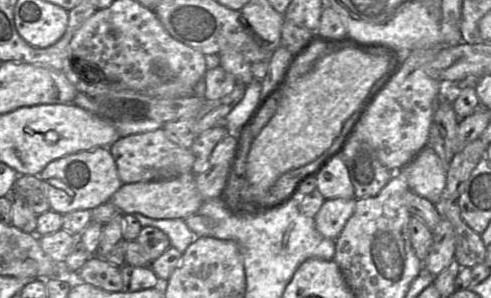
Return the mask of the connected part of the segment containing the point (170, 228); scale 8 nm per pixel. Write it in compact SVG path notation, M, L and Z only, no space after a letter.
M140 213L134 215L142 227L151 226L162 230L169 238L171 246L184 253L197 236L189 229L184 219L153 219Z

